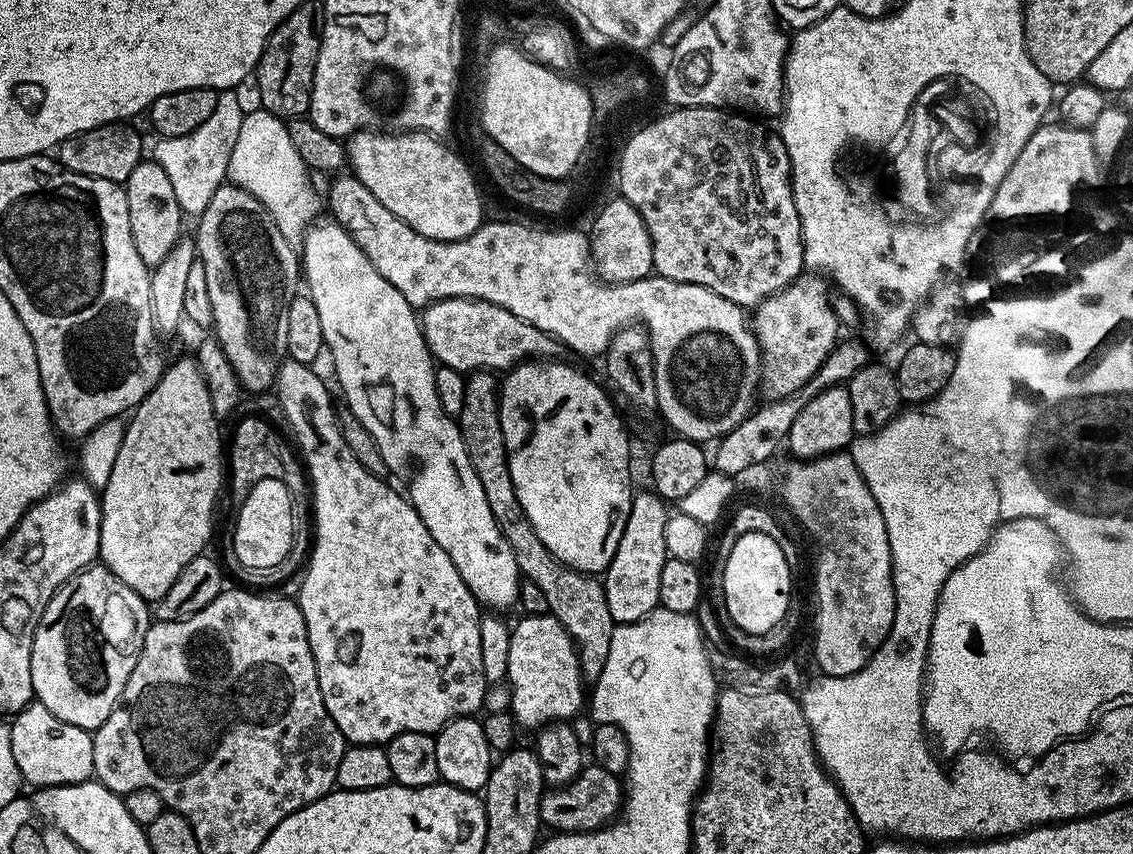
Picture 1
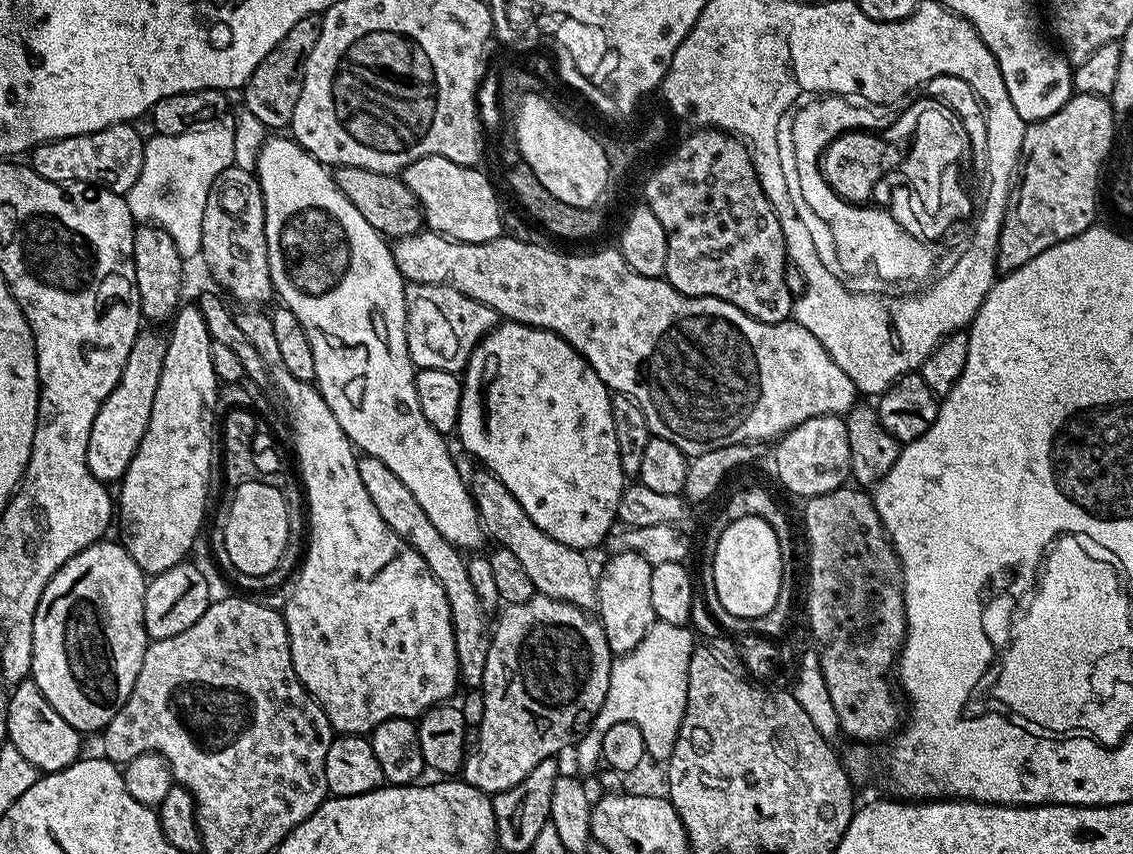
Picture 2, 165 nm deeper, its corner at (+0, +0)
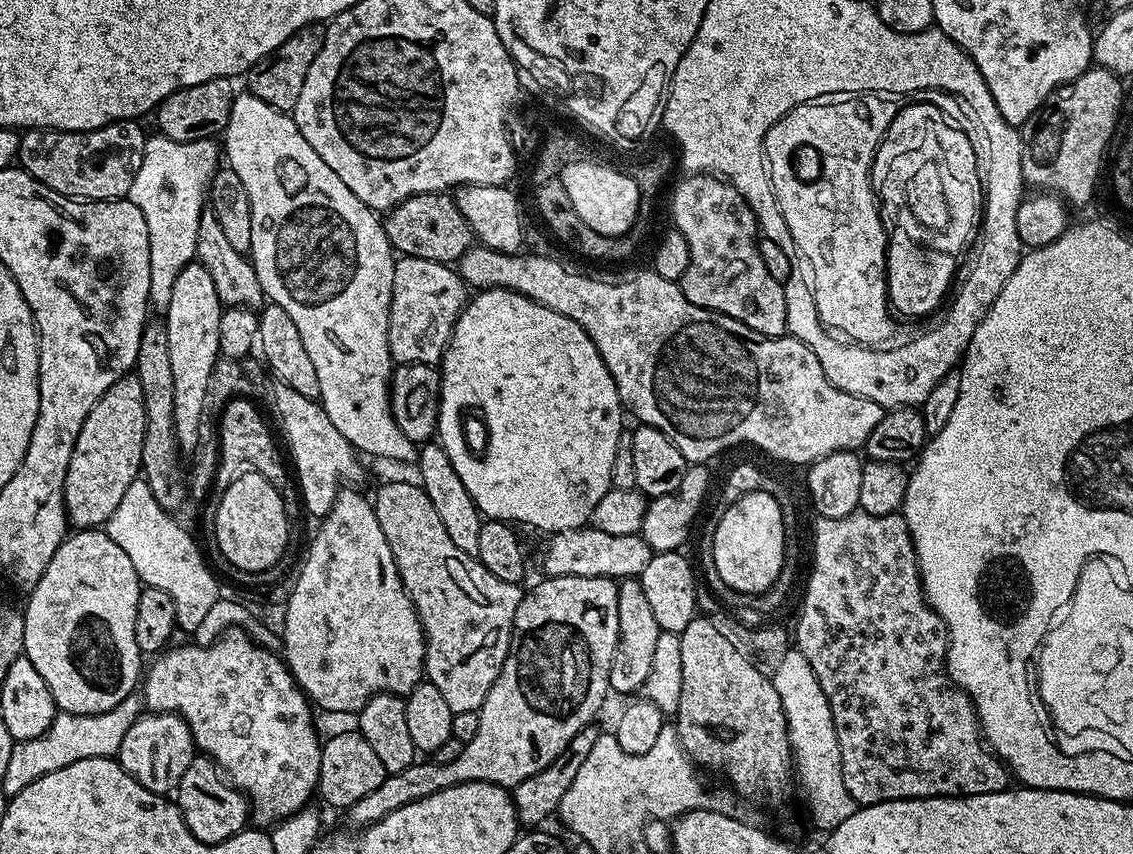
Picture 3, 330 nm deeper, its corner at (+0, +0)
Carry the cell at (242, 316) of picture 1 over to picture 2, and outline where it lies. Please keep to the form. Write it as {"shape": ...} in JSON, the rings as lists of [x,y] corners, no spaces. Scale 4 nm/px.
{"shape":[[[233,166],[222,170],[222,174],[214,178],[214,186],[210,186],[210,194],[206,198],[200,251],[213,278],[221,284],[219,287],[233,301],[236,299],[244,304],[240,306],[264,306],[268,299],[273,299],[266,250],[264,196],[260,192],[260,181],[249,169]]]}

